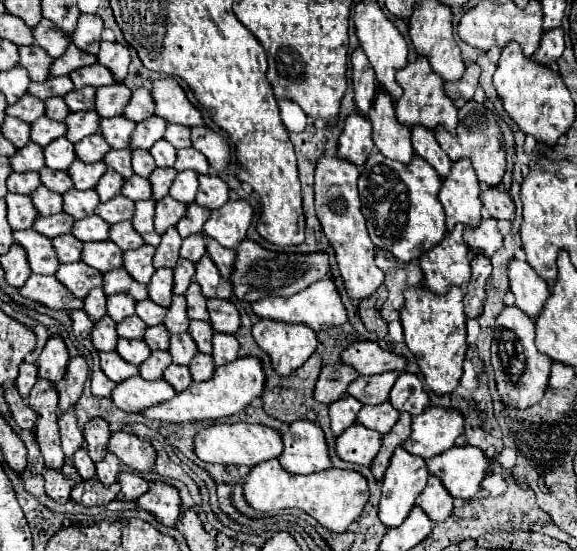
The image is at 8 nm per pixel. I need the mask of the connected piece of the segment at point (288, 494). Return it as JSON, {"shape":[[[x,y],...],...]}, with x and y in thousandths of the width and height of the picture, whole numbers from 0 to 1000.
{"shape":[[[478,831],[437,846],[430,864],[419,871],[419,889],[423,907],[444,929],[520,922],[572,966],[600,966],[600,958],[627,933],[627,922],[638,911],[634,868],[614,853],[568,849],[558,857],[520,864],[496,857]]]}

